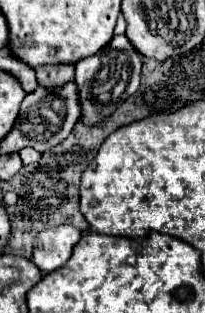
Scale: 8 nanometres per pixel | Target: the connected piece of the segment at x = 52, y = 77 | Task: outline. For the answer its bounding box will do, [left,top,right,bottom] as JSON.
[36,65,74,91]

